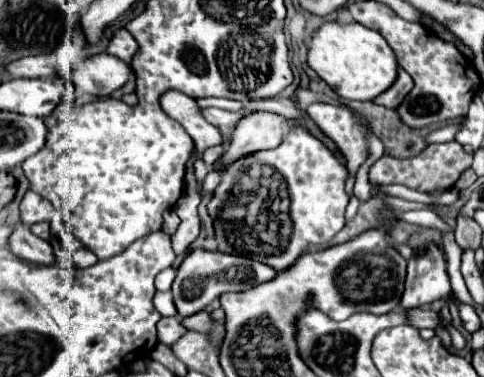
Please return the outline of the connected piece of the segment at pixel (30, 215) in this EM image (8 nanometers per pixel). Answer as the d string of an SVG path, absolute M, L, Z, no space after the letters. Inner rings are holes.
M28 190L20 202L20 218L24 223L32 225L38 222L49 222L50 218L54 216L54 206L40 198L38 194L34 194L32 190Z

